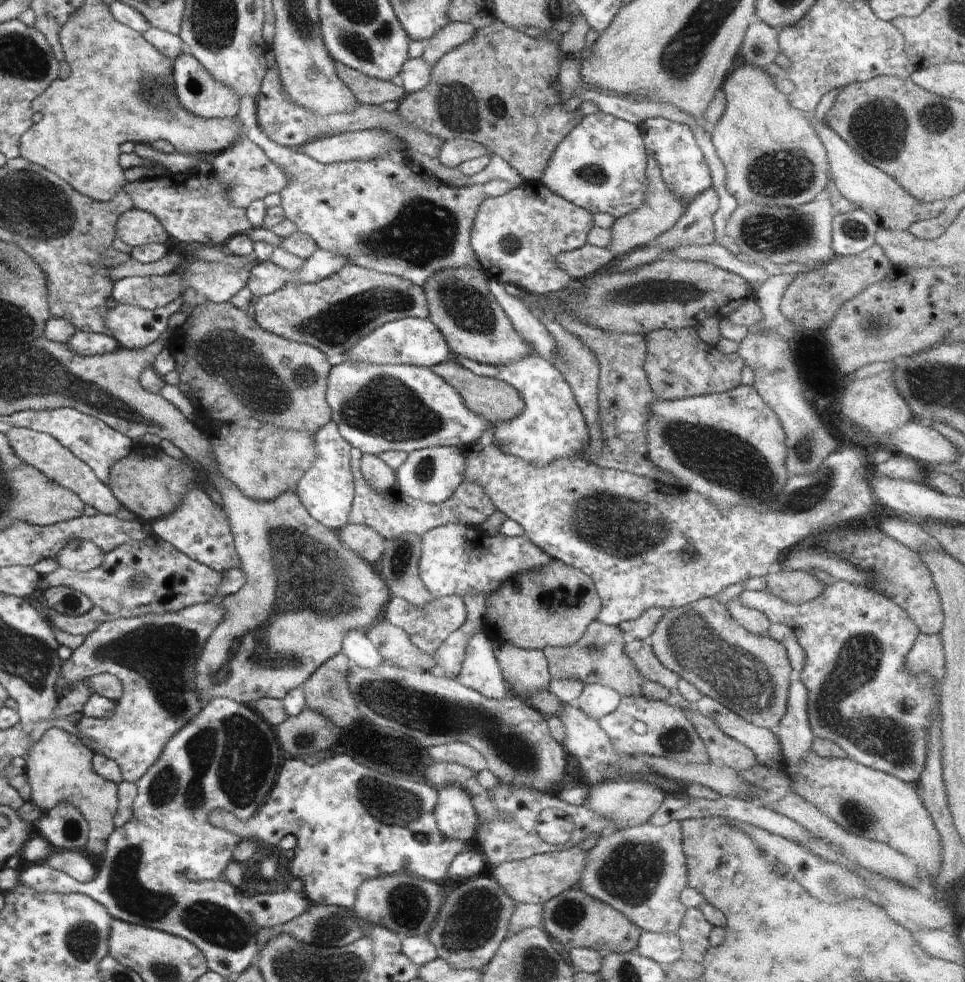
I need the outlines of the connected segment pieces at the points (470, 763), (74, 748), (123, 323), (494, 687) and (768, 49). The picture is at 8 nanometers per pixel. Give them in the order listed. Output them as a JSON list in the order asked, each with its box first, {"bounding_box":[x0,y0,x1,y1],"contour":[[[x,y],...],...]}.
[{"bounding_box":[428,741,488,772],"contour":[[[459,741],[436,744],[436,746],[428,748],[428,754],[436,762],[462,764],[462,766],[468,766],[474,772],[488,769],[488,763],[480,752]]]},{"bounding_box":[23,728,121,856],"contour":[[[50,728],[41,740],[32,744],[32,750],[23,759],[26,765],[25,776],[31,787],[29,802],[42,813],[62,802],[76,805],[89,824],[88,852],[94,856],[105,855],[109,837],[116,831],[113,820],[121,807],[121,784],[98,776],[92,770],[92,751],[76,736],[60,728]]]},{"bounding_box":[106,296,182,350],"contour":[[[182,296],[159,309],[147,310],[134,308],[131,305],[116,304],[107,308],[106,325],[122,349],[140,350],[155,342],[169,329],[169,318],[182,310]]]},{"bounding_box":[457,634,510,700],"contour":[[[486,634],[472,636],[466,644],[457,680],[485,698],[500,700],[510,691],[504,682],[493,648],[494,644]]]},{"bounding_box":[738,20,781,70],"contour":[[[754,20],[740,46],[738,62],[743,62],[752,68],[758,68],[758,70],[763,70],[775,62],[778,52],[781,52],[780,46],[778,46],[778,34],[777,28]]]}]

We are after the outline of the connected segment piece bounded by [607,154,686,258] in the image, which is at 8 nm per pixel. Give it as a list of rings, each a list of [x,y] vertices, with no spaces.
[[[647,154],[647,156],[648,162],[645,174],[646,180],[648,180],[648,188],[646,188],[644,204],[638,210],[634,210],[630,214],[626,214],[626,216],[618,217],[617,221],[612,224],[612,228],[609,228],[610,234],[612,234],[612,242],[610,242],[607,250],[610,250],[615,258],[633,252],[636,248],[646,246],[652,238],[656,238],[666,230],[670,230],[686,210],[684,202],[680,198],[676,198],[668,190],[668,186],[664,184],[656,160],[650,154]]]

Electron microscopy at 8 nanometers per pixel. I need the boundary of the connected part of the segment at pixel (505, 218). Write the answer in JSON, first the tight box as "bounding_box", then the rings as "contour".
{"bounding_box":[470,181,594,295],"contour":[[[524,181],[510,192],[482,202],[470,243],[489,279],[514,284],[525,293],[547,295],[572,286],[574,280],[556,264],[558,254],[582,248],[594,226],[590,210],[562,200],[542,183]]]}

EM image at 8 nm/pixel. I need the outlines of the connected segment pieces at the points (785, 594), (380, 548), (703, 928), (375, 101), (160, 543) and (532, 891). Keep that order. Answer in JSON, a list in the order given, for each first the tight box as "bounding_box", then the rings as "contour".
[{"bounding_box":[765,569,825,604],"contour":[[[771,569],[765,578],[765,592],[784,598],[792,604],[810,602],[825,590],[825,585],[808,571]]]},{"bounding_box":[340,523,386,565],"contour":[[[349,523],[340,531],[340,541],[352,552],[364,558],[370,565],[376,564],[381,560],[386,548],[386,541],[374,528],[362,524]]]},{"bounding_box":[675,908,713,963],"contour":[[[688,908],[680,928],[675,933],[680,940],[684,958],[702,963],[706,950],[710,948],[709,935],[713,927],[698,908]]]},{"bounding_box":[336,63,406,106],"contour":[[[336,63],[336,74],[354,94],[354,98],[363,104],[381,106],[385,102],[402,101],[406,97],[405,91],[396,83],[366,78],[360,72],[354,72],[352,68],[346,68],[340,63]]]},{"bounding_box":[40,533,222,618],"contour":[[[153,533],[142,540],[130,540],[103,554],[102,564],[89,572],[58,568],[41,577],[40,590],[64,586],[84,593],[93,607],[102,608],[109,617],[133,618],[142,614],[178,612],[192,604],[214,600],[222,586],[222,573],[212,570],[178,552]]]},{"bounding_box":[490,846,586,905],"contour":[[[580,846],[567,850],[542,853],[530,856],[524,860],[504,862],[490,871],[496,884],[515,903],[529,903],[532,905],[544,905],[548,900],[558,896],[566,890],[576,887],[578,878],[582,874],[582,868],[586,866],[586,854]]]}]

